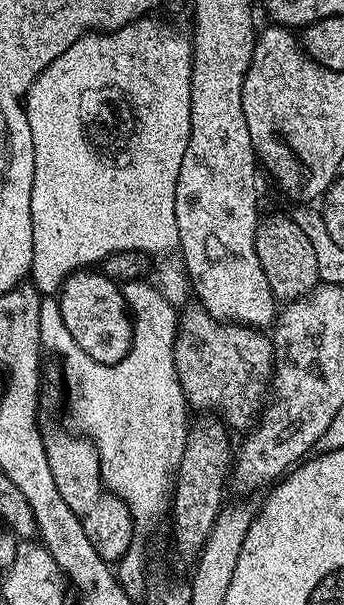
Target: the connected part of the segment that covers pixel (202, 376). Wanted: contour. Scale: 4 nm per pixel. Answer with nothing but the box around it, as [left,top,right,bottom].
[175,303,273,430]

